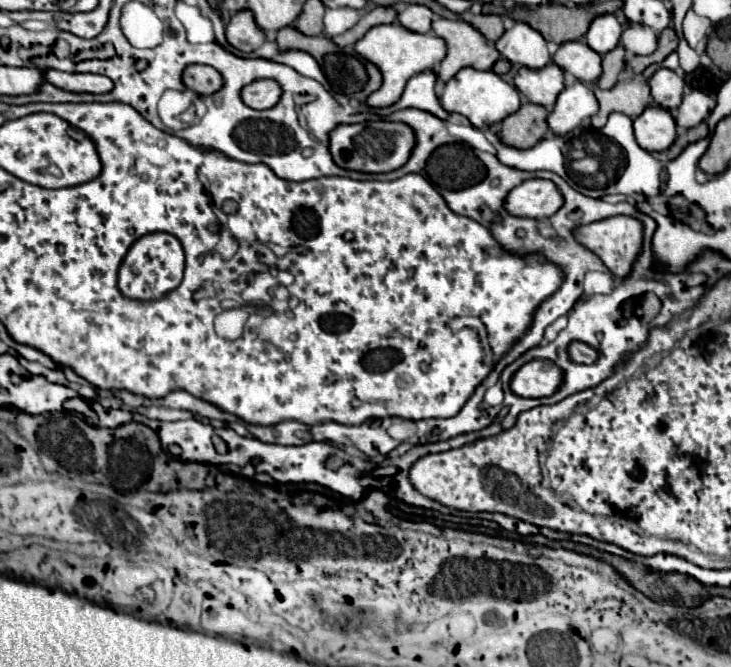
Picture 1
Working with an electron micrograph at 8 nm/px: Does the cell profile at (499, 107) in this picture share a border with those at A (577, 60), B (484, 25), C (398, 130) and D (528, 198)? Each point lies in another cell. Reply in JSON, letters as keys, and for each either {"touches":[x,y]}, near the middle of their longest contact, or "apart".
{"A":"apart","B":"apart","C":"apart","D":"apart"}

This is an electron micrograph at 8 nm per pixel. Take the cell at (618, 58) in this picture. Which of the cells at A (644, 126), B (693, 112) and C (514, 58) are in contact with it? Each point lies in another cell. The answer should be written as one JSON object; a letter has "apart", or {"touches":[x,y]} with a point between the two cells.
{"A":"apart","B":"apart","C":"apart"}

